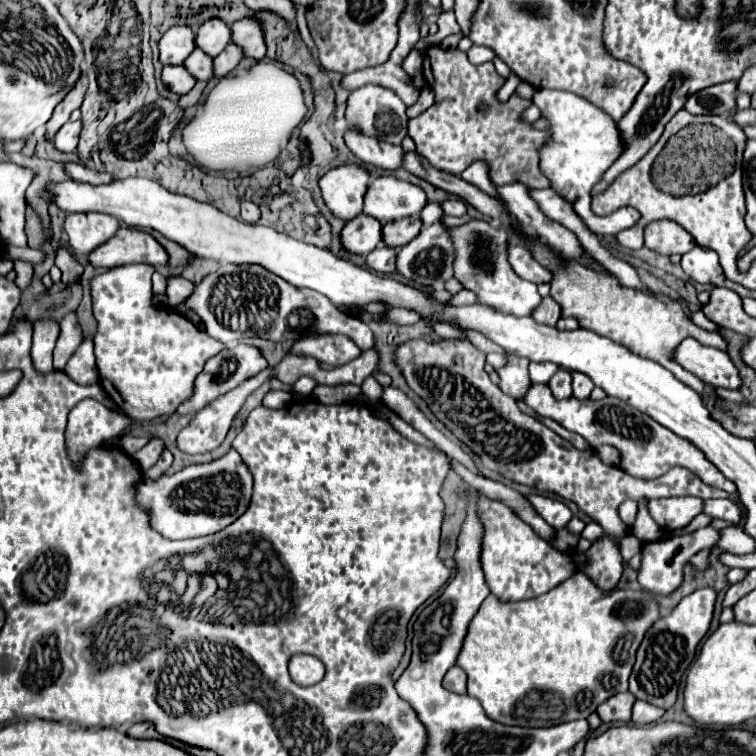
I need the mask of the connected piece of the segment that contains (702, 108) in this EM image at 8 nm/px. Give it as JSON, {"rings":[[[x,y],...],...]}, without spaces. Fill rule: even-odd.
{"rings":[[[736,81],[718,83],[688,97],[684,109],[692,115],[708,115],[708,113],[724,115],[730,109],[736,109],[734,93],[736,93]]]}

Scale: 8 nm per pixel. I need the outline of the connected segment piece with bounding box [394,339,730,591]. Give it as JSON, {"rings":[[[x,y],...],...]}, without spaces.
{"rings":[[[410,339],[396,347],[394,361],[408,387],[428,403],[430,411],[472,453],[482,459],[484,467],[502,473],[506,479],[516,483],[534,487],[538,491],[556,493],[568,501],[574,501],[582,513],[590,515],[604,529],[604,537],[594,541],[588,551],[572,553],[586,557],[578,571],[584,573],[602,591],[616,589],[624,569],[618,539],[628,535],[628,525],[618,515],[620,503],[626,499],[650,501],[682,495],[694,495],[700,499],[730,497],[716,487],[704,485],[694,473],[688,473],[688,469],[674,467],[658,479],[644,481],[624,473],[620,467],[604,465],[592,449],[578,451],[570,441],[556,435],[544,423],[522,413],[516,405],[516,399],[502,393],[500,387],[490,381],[488,373],[484,371],[484,353],[466,339],[442,339],[438,343]]]}

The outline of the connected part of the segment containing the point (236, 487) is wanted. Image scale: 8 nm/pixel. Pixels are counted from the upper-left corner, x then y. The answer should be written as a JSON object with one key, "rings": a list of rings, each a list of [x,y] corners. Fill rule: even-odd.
{"rings":[[[230,449],[220,459],[190,465],[174,475],[162,475],[154,481],[142,477],[134,491],[136,503],[148,511],[150,527],[154,531],[168,539],[190,539],[222,531],[248,509],[252,497],[252,475],[240,455]]]}

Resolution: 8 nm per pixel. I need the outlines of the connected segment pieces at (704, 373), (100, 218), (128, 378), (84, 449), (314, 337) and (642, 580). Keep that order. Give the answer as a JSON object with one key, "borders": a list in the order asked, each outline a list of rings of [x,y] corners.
{"borders":[[[[686,337],[676,353],[674,359],[688,371],[692,371],[696,377],[700,377],[706,385],[724,387],[732,391],[740,391],[742,377],[728,353],[704,347],[694,337]]],[[[70,213],[64,223],[68,245],[76,255],[90,255],[106,243],[120,227],[120,221],[106,213]]],[[[124,265],[112,267],[110,271],[90,279],[93,315],[97,321],[94,335],[94,355],[96,367],[100,373],[100,383],[112,401],[124,409],[128,417],[160,417],[172,415],[180,401],[192,393],[192,383],[204,363],[226,349],[226,345],[208,333],[200,331],[188,317],[182,313],[162,307],[154,309],[152,299],[152,265]]],[[[82,399],[68,415],[66,427],[66,449],[68,457],[76,467],[82,465],[82,459],[96,445],[102,445],[108,439],[114,439],[130,423],[126,415],[120,415],[96,399]]],[[[311,333],[308,337],[296,341],[289,352],[289,354],[314,357],[320,363],[332,367],[340,367],[356,359],[360,353],[362,351],[352,339],[330,333]]],[[[704,527],[698,529],[690,535],[682,535],[682,537],[668,537],[668,539],[660,539],[660,541],[652,541],[646,543],[642,547],[642,565],[638,571],[638,583],[644,591],[662,597],[662,595],[670,595],[672,591],[676,591],[682,581],[684,581],[684,567],[690,563],[690,559],[700,551],[700,549],[712,549],[718,541],[718,531],[712,527]]]]}

